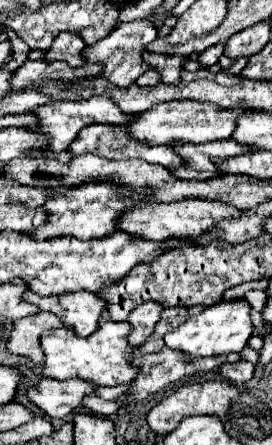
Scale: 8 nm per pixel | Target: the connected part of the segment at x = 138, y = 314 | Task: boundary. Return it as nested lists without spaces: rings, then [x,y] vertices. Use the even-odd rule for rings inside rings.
[[[143,302],[139,308],[135,308],[129,316],[129,324],[133,326],[131,330],[131,344],[143,344],[143,340],[147,340],[147,336],[153,332],[155,324],[161,320],[161,312],[163,312],[163,304],[155,304],[155,302]]]

